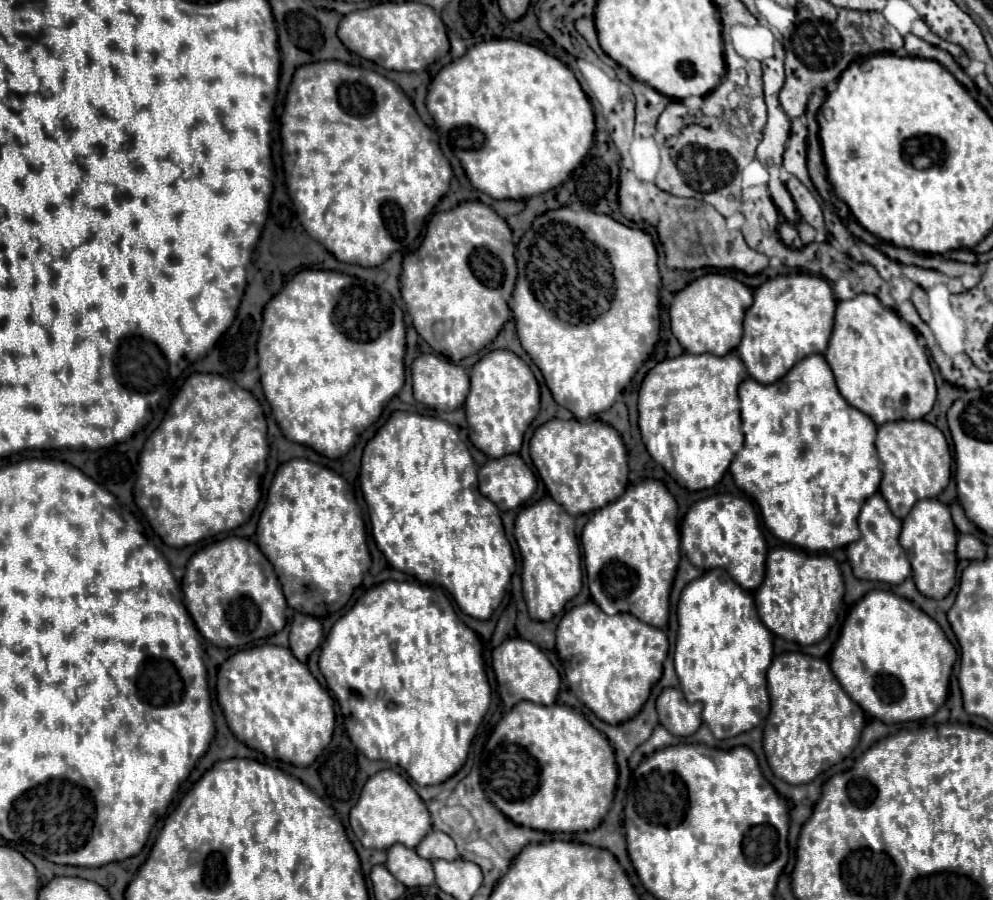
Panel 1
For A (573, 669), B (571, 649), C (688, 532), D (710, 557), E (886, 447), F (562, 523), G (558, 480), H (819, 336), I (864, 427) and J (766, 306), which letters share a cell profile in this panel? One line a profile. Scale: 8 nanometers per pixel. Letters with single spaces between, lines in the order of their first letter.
A B
C D
E
F
G
H J
I

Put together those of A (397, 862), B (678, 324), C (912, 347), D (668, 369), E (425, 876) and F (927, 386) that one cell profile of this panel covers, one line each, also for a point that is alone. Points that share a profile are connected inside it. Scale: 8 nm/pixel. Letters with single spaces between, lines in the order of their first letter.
A E
B
C F
D

